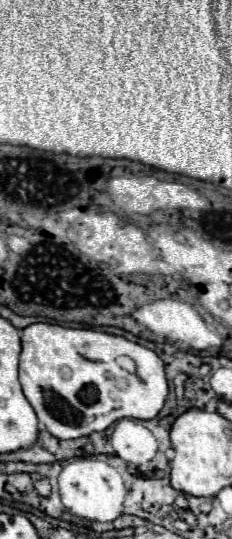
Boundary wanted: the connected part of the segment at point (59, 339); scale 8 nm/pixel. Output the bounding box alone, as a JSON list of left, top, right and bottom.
[18,324,168,440]

